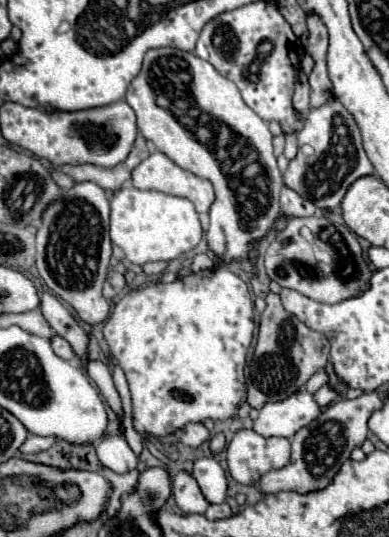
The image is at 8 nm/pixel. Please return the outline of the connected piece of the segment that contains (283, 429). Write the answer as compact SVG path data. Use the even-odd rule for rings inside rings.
M297 391L291 397L267 403L253 425L253 429L263 437L287 437L291 439L301 427L309 425L313 419L321 415L321 407L313 399L309 391Z

